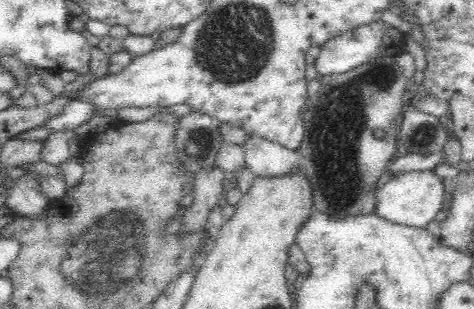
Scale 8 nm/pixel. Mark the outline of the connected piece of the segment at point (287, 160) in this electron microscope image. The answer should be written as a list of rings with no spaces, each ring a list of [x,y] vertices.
[[[248,134],[239,145],[244,152],[245,164],[255,175],[282,174],[299,165],[294,150],[268,137]]]

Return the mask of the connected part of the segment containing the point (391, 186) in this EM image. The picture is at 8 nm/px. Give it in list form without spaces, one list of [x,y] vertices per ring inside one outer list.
[[[434,170],[399,172],[383,186],[380,186],[376,192],[376,214],[389,221],[424,228],[428,223],[434,221],[435,214],[442,209],[446,193],[444,180]]]

